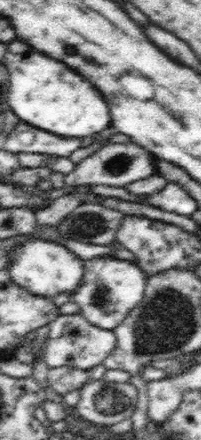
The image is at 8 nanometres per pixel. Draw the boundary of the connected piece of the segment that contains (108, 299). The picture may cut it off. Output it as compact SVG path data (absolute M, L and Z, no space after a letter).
M113 256L93 257L83 262L83 281L72 293L71 301L77 303L83 317L101 329L114 330L128 317L129 311L143 301L147 286L146 273L133 264Z

